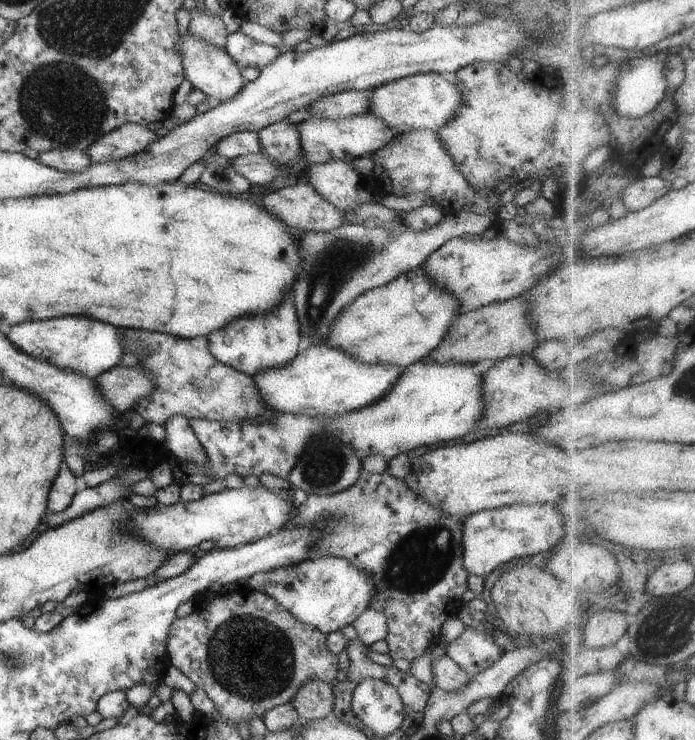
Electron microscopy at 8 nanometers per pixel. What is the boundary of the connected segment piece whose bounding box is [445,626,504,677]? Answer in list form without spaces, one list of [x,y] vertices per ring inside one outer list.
[[[472,626],[465,627],[462,634],[446,645],[445,654],[471,677],[495,663],[502,656],[503,652],[494,642],[492,634],[486,633],[480,626]]]

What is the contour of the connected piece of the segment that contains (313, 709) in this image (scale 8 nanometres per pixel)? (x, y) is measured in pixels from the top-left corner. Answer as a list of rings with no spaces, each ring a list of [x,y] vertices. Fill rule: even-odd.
[[[312,678],[307,680],[307,682],[299,688],[296,696],[290,701],[290,703],[297,708],[298,714],[301,716],[304,722],[325,719],[333,712],[335,694],[332,687],[333,685],[330,683],[325,683],[321,680]]]

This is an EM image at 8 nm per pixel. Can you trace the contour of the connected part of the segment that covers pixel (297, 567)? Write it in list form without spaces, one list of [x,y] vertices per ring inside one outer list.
[[[336,557],[306,559],[284,568],[256,572],[248,579],[248,586],[245,588],[271,596],[291,612],[296,620],[325,635],[353,624],[356,617],[369,607],[369,602],[375,595],[372,581],[363,571],[350,561]]]

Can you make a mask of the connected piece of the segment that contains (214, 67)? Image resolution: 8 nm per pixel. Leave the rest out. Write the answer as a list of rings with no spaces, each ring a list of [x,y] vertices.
[[[190,31],[179,35],[176,39],[176,48],[181,56],[181,63],[185,70],[185,78],[192,88],[198,88],[206,94],[207,98],[214,98],[224,102],[230,100],[245,85],[240,72],[240,66],[229,55],[225,48],[210,44],[203,38],[194,36]]]

